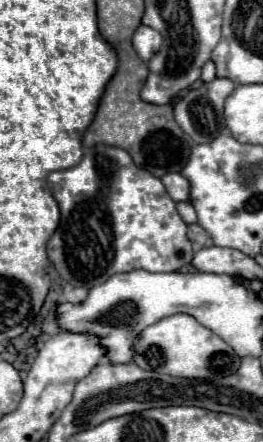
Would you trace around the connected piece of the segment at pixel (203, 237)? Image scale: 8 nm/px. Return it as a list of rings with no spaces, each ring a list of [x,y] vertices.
[[[188,225],[188,239],[192,241],[194,251],[212,245],[212,239],[208,237],[208,233],[200,225]]]

